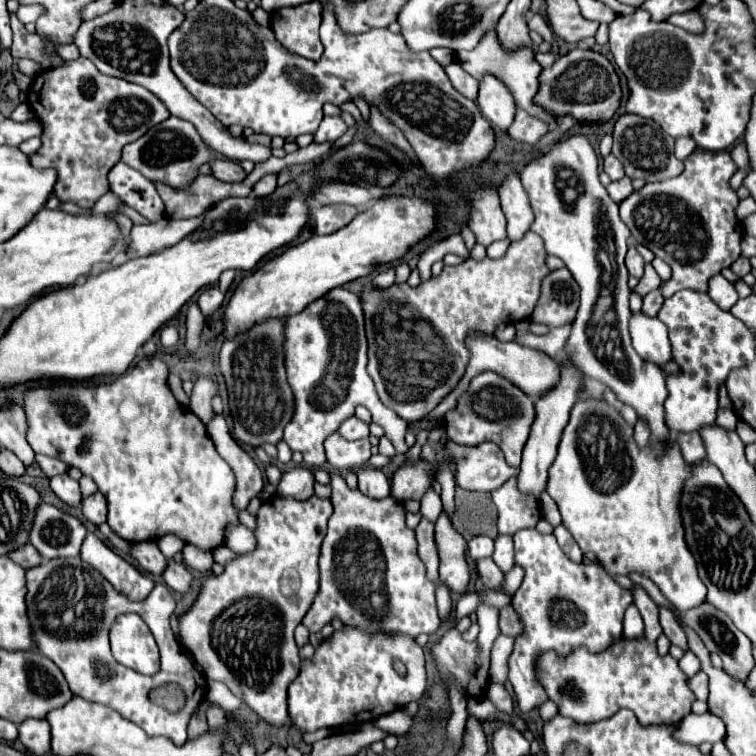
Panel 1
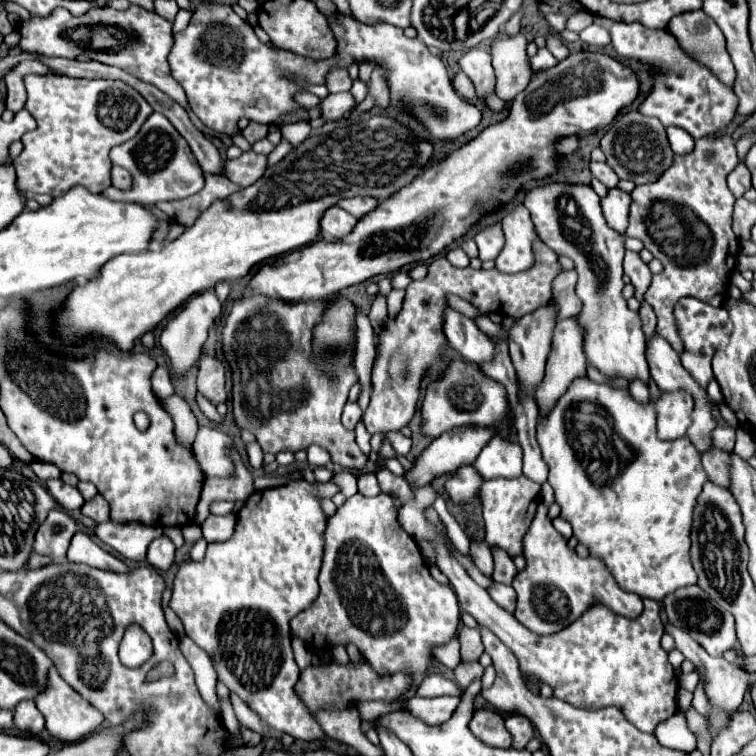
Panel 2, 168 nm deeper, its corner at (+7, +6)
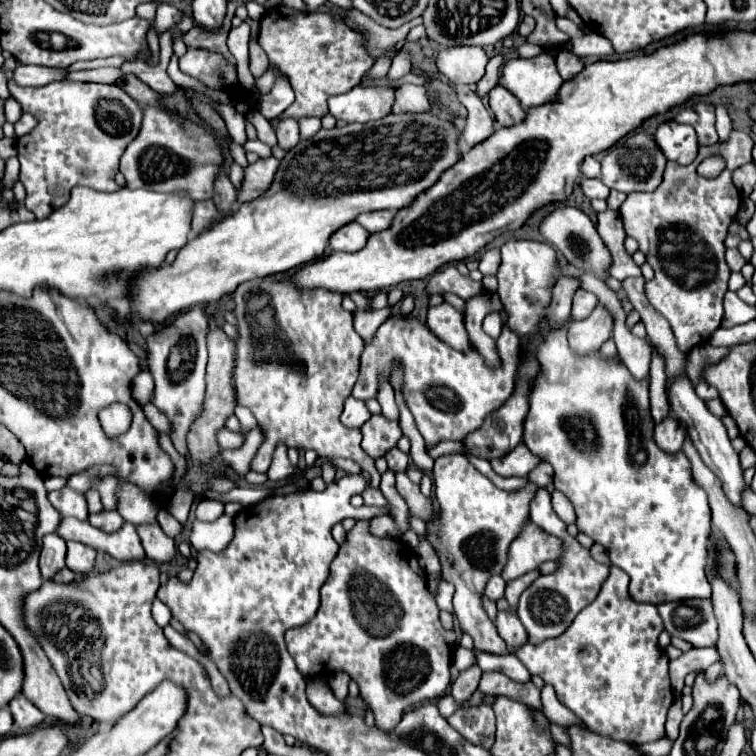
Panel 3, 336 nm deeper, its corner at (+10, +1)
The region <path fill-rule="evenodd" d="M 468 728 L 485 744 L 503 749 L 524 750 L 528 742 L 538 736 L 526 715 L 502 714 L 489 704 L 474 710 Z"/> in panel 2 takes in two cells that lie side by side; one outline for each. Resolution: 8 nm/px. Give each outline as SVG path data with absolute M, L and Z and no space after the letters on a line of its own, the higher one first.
M489 704L474 710L468 728L485 744L503 749L511 747L512 737L505 725L504 714Z
M505 713L505 725L510 737L512 737L511 748L524 750L532 738L537 737L537 731L526 715L519 713Z

